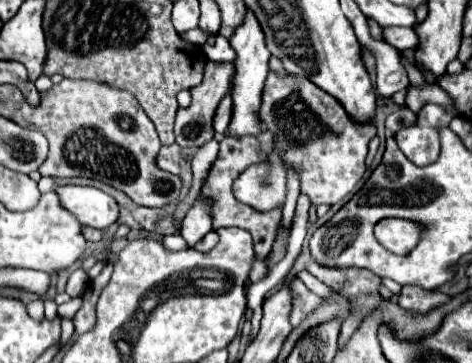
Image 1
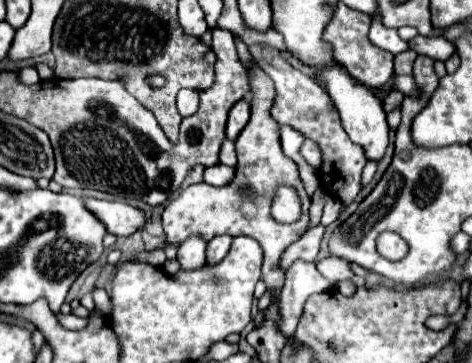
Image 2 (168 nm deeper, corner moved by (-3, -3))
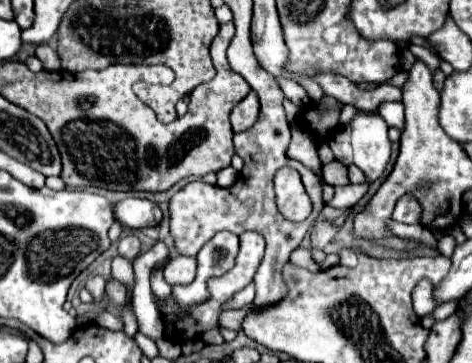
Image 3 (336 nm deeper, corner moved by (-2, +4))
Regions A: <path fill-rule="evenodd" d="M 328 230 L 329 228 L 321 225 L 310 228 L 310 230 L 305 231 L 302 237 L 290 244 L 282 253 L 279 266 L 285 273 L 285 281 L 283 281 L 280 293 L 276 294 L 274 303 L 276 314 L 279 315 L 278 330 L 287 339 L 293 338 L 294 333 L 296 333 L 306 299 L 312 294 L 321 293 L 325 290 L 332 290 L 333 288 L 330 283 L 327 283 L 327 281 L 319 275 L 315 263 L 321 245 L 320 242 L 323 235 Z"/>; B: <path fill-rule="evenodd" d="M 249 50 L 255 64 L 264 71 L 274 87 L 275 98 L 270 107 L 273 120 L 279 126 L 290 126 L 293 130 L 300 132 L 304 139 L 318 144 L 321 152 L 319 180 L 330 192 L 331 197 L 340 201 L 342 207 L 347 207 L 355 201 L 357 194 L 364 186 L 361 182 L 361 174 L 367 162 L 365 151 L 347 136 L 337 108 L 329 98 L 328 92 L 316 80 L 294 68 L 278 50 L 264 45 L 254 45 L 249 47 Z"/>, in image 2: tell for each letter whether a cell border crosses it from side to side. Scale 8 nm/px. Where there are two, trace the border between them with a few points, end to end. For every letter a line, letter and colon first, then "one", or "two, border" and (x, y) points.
A: two, border (314, 262), (298, 258), (286, 272)
B: one

